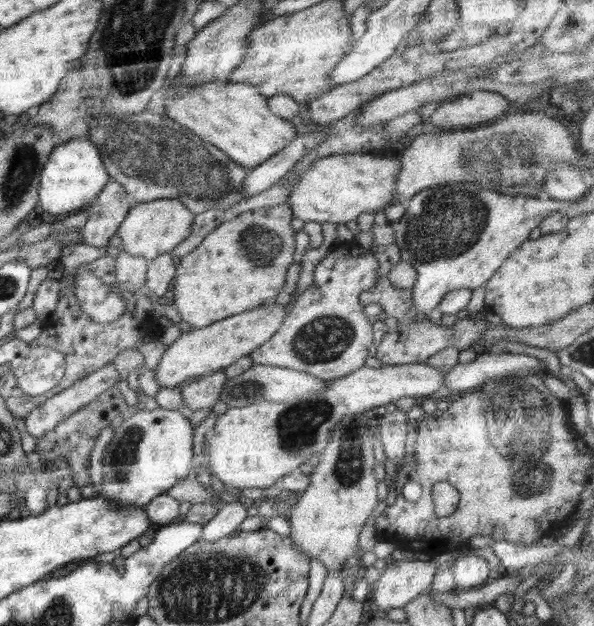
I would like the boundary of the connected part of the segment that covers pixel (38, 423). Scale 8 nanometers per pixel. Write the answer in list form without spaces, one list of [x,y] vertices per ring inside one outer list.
[[[111,362],[105,365],[103,369],[74,382],[69,388],[62,390],[54,397],[48,398],[41,406],[34,408],[24,418],[25,430],[35,439],[41,438],[45,432],[49,432],[55,428],[59,422],[71,416],[75,411],[81,410],[81,408],[87,406],[90,402],[93,402],[102,392],[105,392],[108,388],[115,387],[118,384],[118,378],[119,375],[114,362]]]

